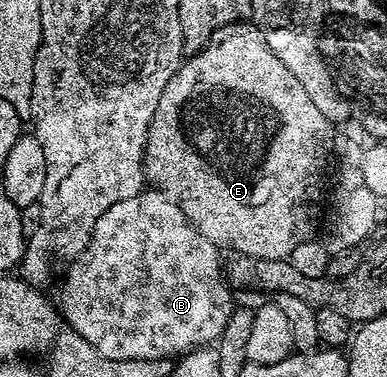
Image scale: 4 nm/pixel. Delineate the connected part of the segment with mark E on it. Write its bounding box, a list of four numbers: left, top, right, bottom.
[142,22,336,260]

